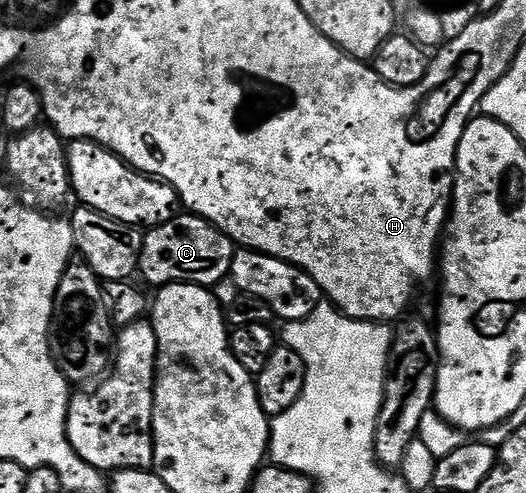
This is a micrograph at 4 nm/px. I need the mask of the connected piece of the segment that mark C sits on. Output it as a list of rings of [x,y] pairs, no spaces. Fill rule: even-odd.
[[[177,214],[170,222],[144,232],[139,275],[148,284],[202,284],[213,286],[232,271],[237,245],[222,230],[201,216]]]

